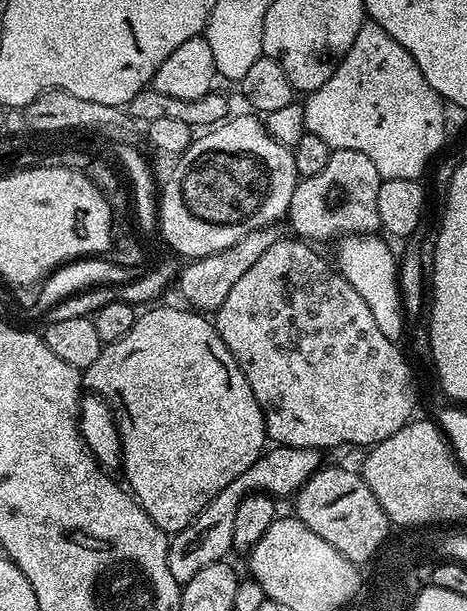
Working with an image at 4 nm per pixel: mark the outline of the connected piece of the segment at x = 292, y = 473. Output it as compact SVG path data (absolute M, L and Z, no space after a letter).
M279 444L267 448L262 456L256 459L256 463L248 467L248 471L228 483L228 487L224 487L224 491L220 491L220 495L216 495L216 499L212 499L212 503L208 503L208 507L204 507L204 511L200 511L200 515L196 515L196 519L188 523L188 527L169 538L170 546L166 558L168 571L172 571L172 579L185 583L192 579L192 575L196 575L196 571L204 571L204 567L229 558L229 553L234 549L232 531L236 507L240 507L242 500L250 493L265 493L275 499L286 497L289 493L290 496L297 494L306 480L318 472L323 464L322 457L323 454L317 449L297 449Z

